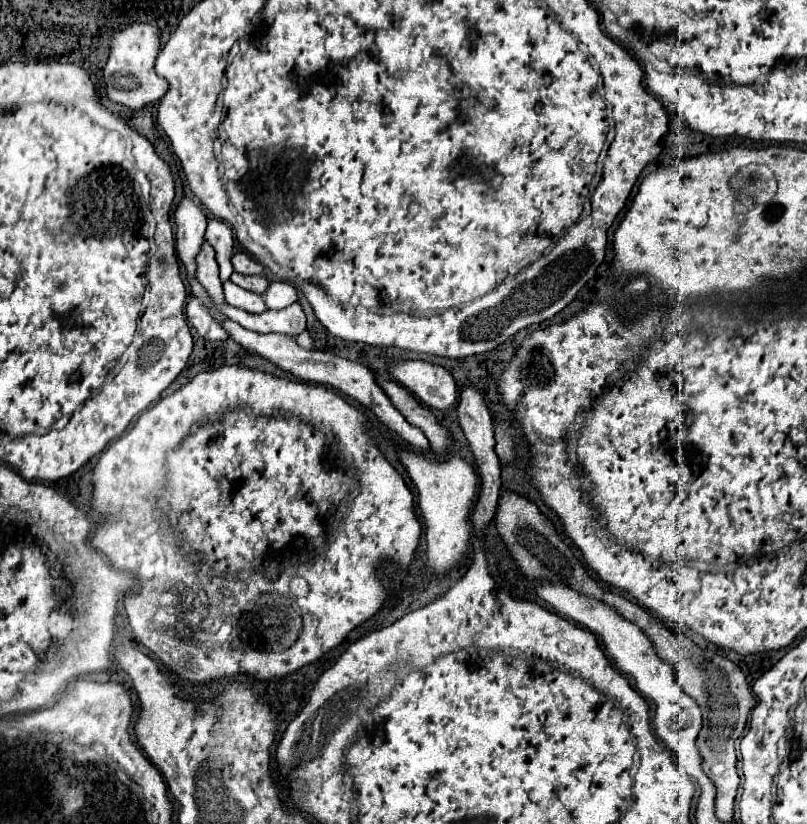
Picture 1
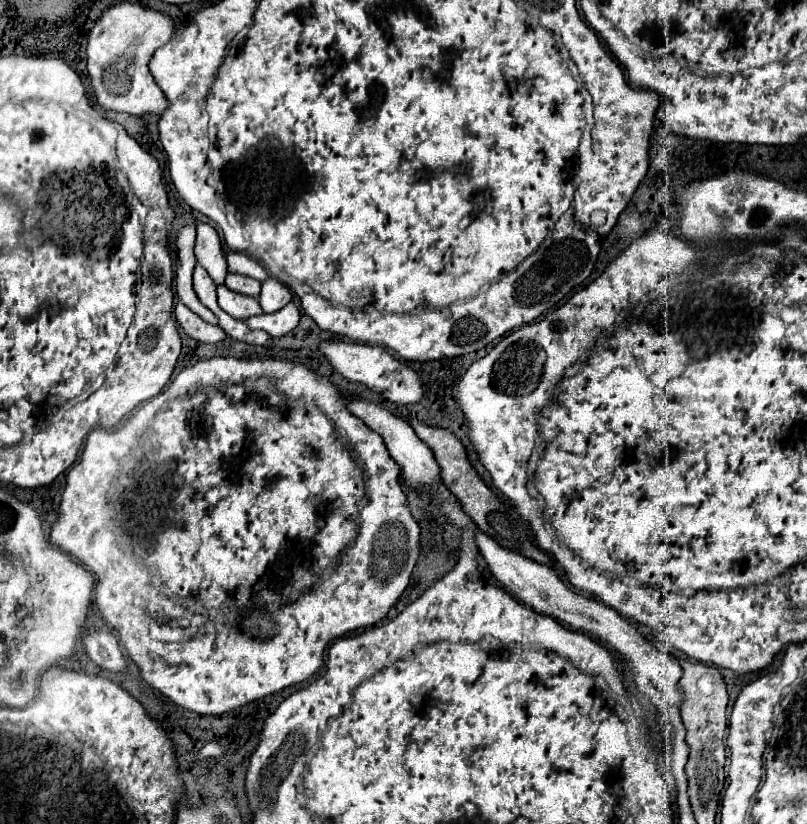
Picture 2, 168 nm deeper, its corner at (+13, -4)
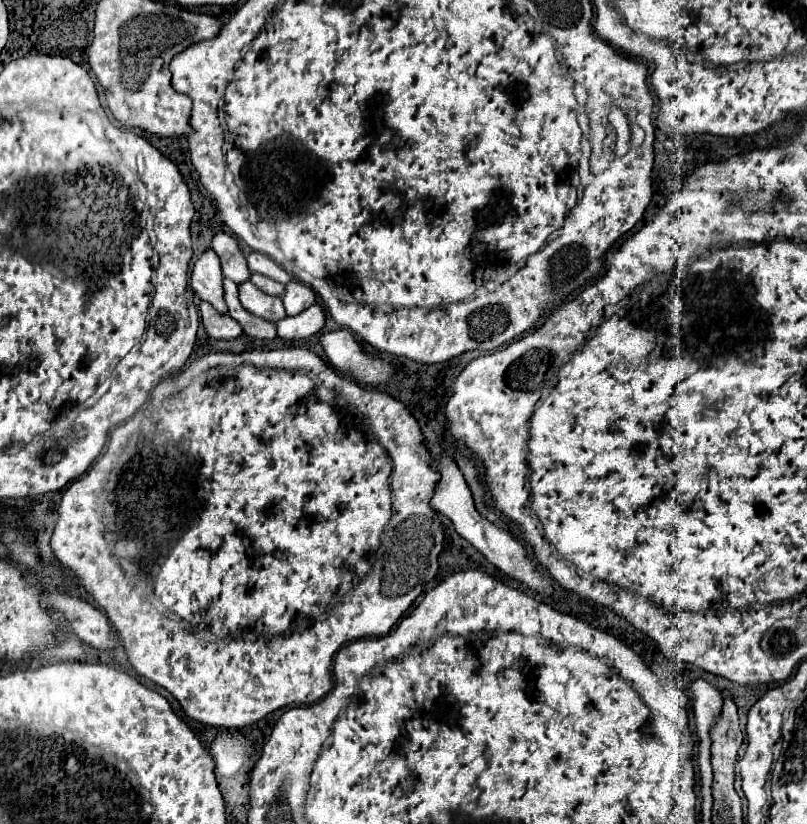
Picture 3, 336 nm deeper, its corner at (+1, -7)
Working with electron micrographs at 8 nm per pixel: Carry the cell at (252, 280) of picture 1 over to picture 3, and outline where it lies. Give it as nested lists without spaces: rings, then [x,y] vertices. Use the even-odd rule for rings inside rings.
[[[252,273],[250,281],[252,281],[258,289],[262,289],[264,293],[268,293],[268,295],[284,295],[284,287],[286,287],[286,285],[282,285],[282,283],[278,283],[278,281],[274,281],[274,279],[266,277],[266,275]]]

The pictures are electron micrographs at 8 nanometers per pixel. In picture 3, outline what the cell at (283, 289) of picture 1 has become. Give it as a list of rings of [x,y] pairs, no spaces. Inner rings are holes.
[[[294,279],[286,285],[286,293],[284,293],[282,301],[284,301],[288,315],[298,315],[300,311],[304,311],[316,303],[316,293],[308,285]]]

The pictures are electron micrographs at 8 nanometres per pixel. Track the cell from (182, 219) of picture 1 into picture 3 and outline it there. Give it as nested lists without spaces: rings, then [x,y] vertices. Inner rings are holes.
[[[212,249],[204,251],[198,257],[198,261],[194,263],[194,267],[192,267],[192,281],[190,281],[190,285],[192,285],[194,293],[202,301],[212,303],[220,313],[226,313],[228,307],[226,307],[226,301],[224,301],[222,281],[224,281],[224,275],[220,271],[218,255]]]

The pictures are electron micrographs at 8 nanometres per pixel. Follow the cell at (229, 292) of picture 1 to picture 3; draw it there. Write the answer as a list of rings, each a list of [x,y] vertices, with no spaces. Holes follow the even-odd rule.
[[[246,281],[240,285],[240,301],[242,305],[252,311],[254,315],[266,319],[266,321],[280,321],[286,317],[282,297],[272,297],[264,291],[260,291],[252,281]]]

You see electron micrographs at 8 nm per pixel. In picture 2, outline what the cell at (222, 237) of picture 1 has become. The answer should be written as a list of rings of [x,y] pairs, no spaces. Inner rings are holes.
[[[198,224],[196,228],[196,258],[208,270],[214,284],[222,284],[222,270],[228,270],[228,266],[222,252],[220,236],[210,224]]]

